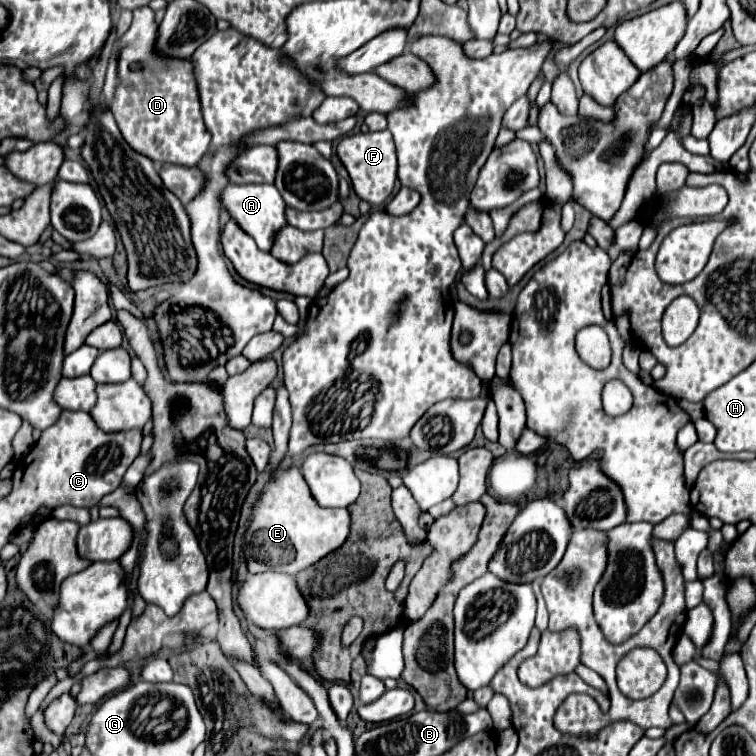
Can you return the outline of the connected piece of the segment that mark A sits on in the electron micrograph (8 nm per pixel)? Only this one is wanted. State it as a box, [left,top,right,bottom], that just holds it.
[221,184,287,252]

